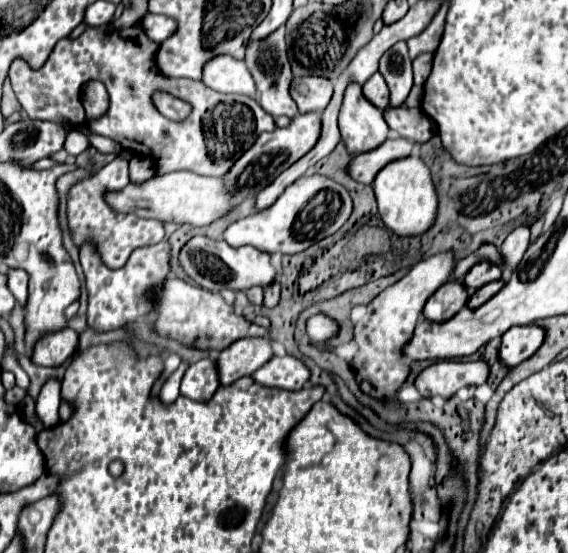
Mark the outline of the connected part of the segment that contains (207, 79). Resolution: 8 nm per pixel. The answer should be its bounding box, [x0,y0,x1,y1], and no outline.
[202,56,256,98]

